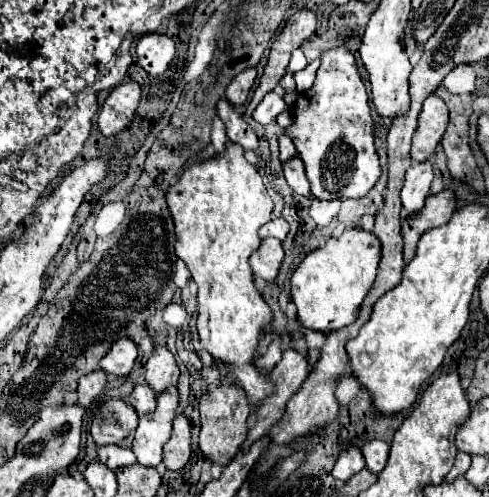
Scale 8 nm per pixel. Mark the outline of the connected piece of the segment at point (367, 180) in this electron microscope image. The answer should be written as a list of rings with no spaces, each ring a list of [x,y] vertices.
[[[332,47],[322,53],[322,63],[316,73],[316,81],[310,91],[300,93],[298,101],[294,103],[294,127],[288,127],[286,133],[294,139],[296,151],[306,165],[306,177],[310,181],[312,195],[318,199],[360,199],[364,197],[378,177],[382,175],[380,157],[374,147],[374,121],[370,117],[370,105],[366,87],[358,73],[356,57],[346,47]]]

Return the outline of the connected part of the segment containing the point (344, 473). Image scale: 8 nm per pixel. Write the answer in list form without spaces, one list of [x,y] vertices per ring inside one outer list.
[[[348,447],[340,453],[334,469],[332,469],[332,475],[334,479],[340,479],[340,481],[348,481],[354,473],[358,473],[360,469],[364,467],[364,457],[362,457],[362,451],[358,447]]]

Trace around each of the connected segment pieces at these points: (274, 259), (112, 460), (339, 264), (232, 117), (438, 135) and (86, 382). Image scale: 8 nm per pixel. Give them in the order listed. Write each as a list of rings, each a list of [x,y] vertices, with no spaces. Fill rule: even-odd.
[[[266,237],[260,245],[260,249],[250,257],[250,265],[254,269],[254,275],[272,283],[278,277],[278,269],[284,259],[284,249],[278,239]]]
[[[114,445],[112,447],[98,447],[98,461],[112,471],[116,471],[124,465],[136,463],[132,449],[118,449],[118,445],[116,447]]]
[[[360,227],[348,229],[338,239],[328,239],[322,249],[308,253],[292,275],[290,295],[298,309],[298,321],[304,327],[322,333],[354,323],[358,309],[374,283],[380,257],[382,243],[372,231],[364,231]]]
[[[220,99],[216,109],[218,109],[218,117],[226,125],[226,135],[230,137],[230,141],[238,143],[244,151],[254,151],[258,147],[258,137],[252,131],[252,127],[240,117],[240,113],[234,107],[230,107],[226,99]]]
[[[430,95],[424,101],[422,111],[418,115],[418,129],[412,137],[412,159],[426,161],[440,143],[446,127],[448,127],[446,103],[440,97]]]
[[[98,369],[94,373],[88,373],[86,377],[80,377],[78,403],[82,403],[84,407],[90,407],[92,399],[98,399],[106,385],[108,385],[108,375],[102,369]]]

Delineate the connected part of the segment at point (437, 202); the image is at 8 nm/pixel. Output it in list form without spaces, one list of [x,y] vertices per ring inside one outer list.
[[[444,189],[436,195],[428,195],[424,207],[402,221],[404,235],[404,263],[410,263],[416,253],[416,243],[420,235],[432,227],[446,225],[456,209],[456,197],[450,189]]]

